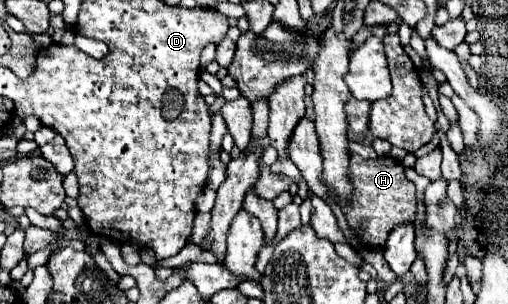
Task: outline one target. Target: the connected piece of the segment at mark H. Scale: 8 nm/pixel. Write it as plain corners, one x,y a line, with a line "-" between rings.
350,155
350,171
354,179
354,203
346,207
346,219
350,227
358,227
364,219
366,231
360,231
362,243
366,247
384,247
386,235
404,221
414,221
416,215
416,195
414,195
414,183
406,179
404,165
386,155
378,159
362,159
360,155

